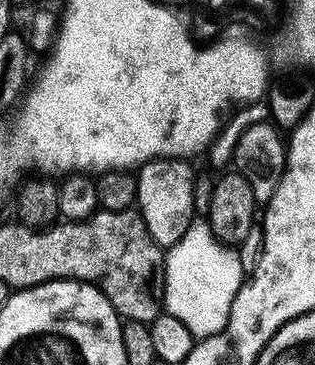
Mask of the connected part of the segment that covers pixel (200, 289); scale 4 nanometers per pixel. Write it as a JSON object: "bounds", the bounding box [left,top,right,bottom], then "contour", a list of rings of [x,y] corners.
{"bounds":[163,220,245,340],"contour":[[[196,220],[177,240],[177,244],[169,247],[165,254],[165,273],[163,275],[163,305],[166,313],[177,316],[185,328],[196,340],[208,338],[225,328],[229,320],[229,312],[233,308],[233,300],[237,292],[243,287],[245,273],[241,266],[238,249],[232,248],[228,243],[221,242],[218,236],[211,231],[211,224],[206,220]]]}

